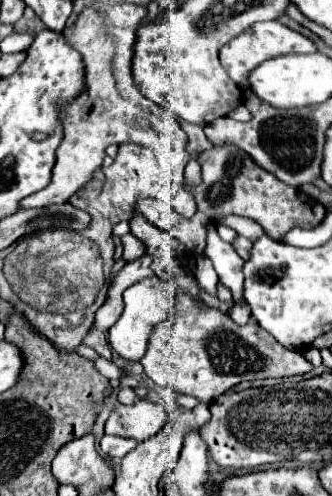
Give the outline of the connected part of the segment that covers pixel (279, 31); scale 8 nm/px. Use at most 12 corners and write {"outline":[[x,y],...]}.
{"outline":[[257,22],[221,48],[227,74],[245,86],[263,60],[315,52],[279,22]]}

